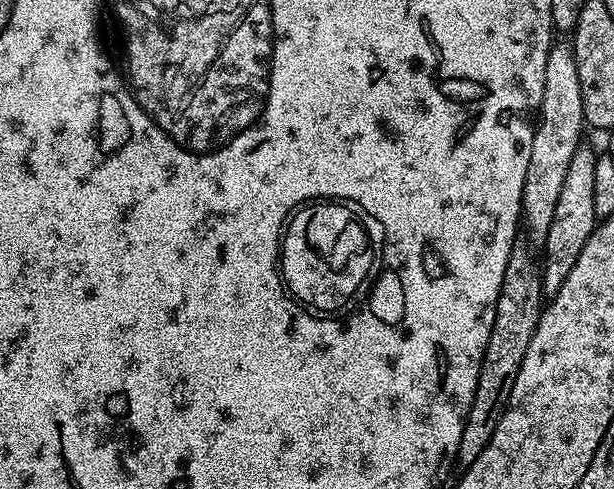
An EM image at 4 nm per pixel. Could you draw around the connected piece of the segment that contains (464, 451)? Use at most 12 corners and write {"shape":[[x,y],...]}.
{"shape":[[527,250],[505,263],[455,456],[485,451],[544,308]]}

